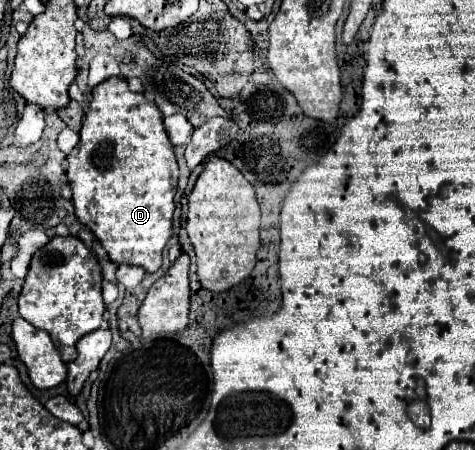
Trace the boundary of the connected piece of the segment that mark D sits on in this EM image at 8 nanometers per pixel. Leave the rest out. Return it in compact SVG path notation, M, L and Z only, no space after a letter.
M112 76L104 80L92 90L92 100L80 130L80 142L66 160L66 176L72 188L76 216L102 242L110 260L114 264L134 264L146 272L156 272L162 266L162 250L172 234L174 194L178 186L178 164L160 110L150 104L144 94L130 92L124 78Z

